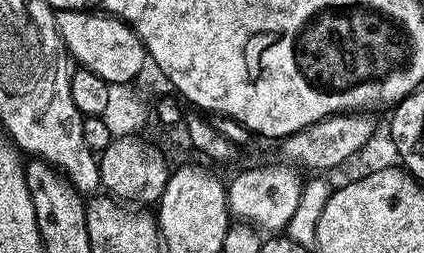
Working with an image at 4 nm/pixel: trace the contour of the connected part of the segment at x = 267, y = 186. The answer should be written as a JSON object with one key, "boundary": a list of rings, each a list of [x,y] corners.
{"boundary":[[[281,162],[275,166],[251,168],[247,172],[239,173],[233,181],[228,181],[227,184],[230,213],[242,225],[252,225],[262,233],[284,233],[288,229],[295,208],[299,205],[303,187],[301,176],[302,173],[298,169]]]}

